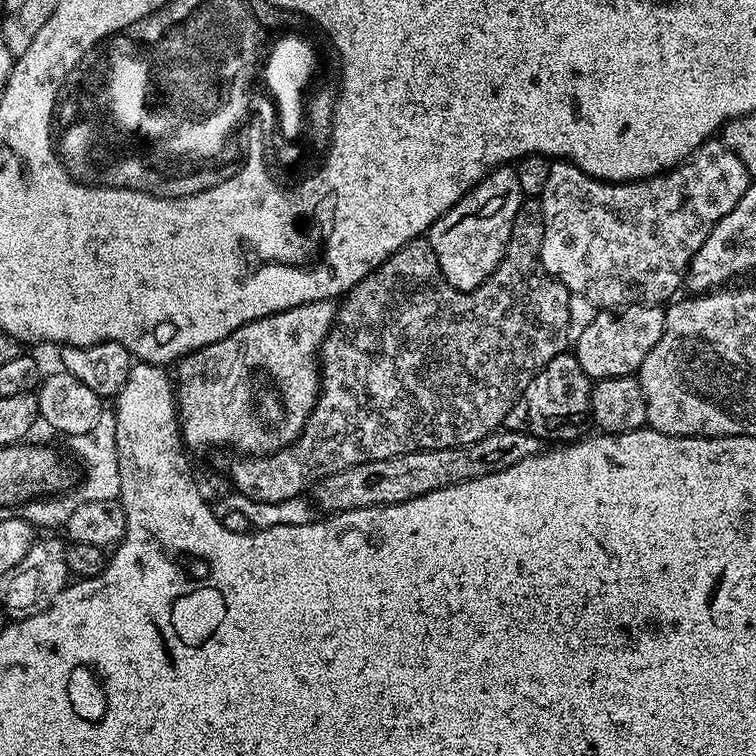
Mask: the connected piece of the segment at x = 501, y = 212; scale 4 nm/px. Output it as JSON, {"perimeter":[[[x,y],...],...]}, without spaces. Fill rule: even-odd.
{"perimeter":[[[501,166],[489,172],[486,179],[468,189],[468,193],[450,211],[432,223],[426,239],[438,258],[440,272],[451,288],[460,292],[473,292],[500,265],[514,218],[526,197],[518,186],[515,167]]]}

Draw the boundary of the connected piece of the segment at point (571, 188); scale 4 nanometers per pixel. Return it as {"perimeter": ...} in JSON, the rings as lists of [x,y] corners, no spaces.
{"perimeter":[[[716,138],[709,140],[707,144],[700,145],[687,160],[677,164],[675,168],[661,172],[659,176],[649,176],[646,180],[627,182],[599,180],[583,172],[577,164],[573,164],[570,160],[553,159],[550,163],[550,174],[546,177],[546,190],[542,190],[542,194],[538,198],[544,215],[544,237],[540,247],[540,261],[544,269],[554,279],[560,281],[569,293],[584,296],[591,304],[597,305],[601,309],[619,310],[630,304],[663,305],[677,295],[676,291],[681,291],[684,274],[688,271],[688,264],[694,258],[694,254],[698,254],[698,250],[702,246],[702,242],[706,242],[710,230],[714,230],[714,226],[718,226],[718,222],[722,218],[726,218],[726,214],[730,214],[730,210],[734,210],[734,206],[738,206],[742,194],[746,194],[749,183],[748,171],[746,166],[742,166],[738,154],[734,154]]]}

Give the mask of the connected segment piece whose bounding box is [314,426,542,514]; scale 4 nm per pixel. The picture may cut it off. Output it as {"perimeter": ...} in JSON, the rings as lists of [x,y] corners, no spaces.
{"perimeter":[[[501,427],[478,438],[478,442],[470,442],[457,448],[423,448],[420,452],[407,452],[385,460],[371,460],[365,464],[355,464],[352,468],[344,468],[340,472],[327,473],[315,481],[315,503],[320,503],[325,508],[325,513],[335,514],[355,508],[377,508],[379,504],[406,502],[430,490],[506,470],[541,451],[542,441],[539,436],[534,436],[527,430],[515,432],[508,427]]]}

